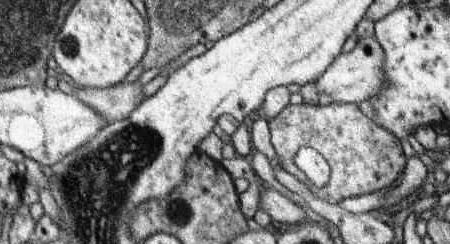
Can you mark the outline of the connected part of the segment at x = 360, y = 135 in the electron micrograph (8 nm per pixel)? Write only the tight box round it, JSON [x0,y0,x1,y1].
[270,102,405,204]

